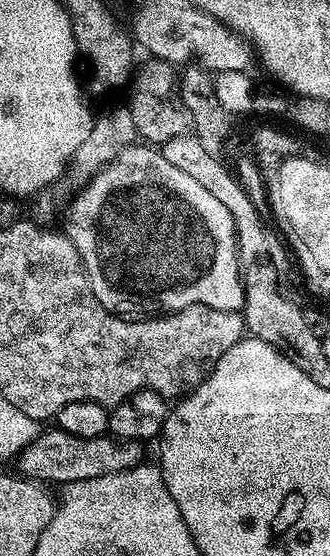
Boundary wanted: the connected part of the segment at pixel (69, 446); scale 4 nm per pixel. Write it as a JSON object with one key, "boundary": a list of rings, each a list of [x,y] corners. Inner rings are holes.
{"boundary":[[[57,427],[37,435],[35,441],[20,451],[16,458],[17,472],[30,481],[80,485],[94,477],[117,475],[143,464],[145,446],[111,437],[76,438]],[[48,431],[48,432],[47,432]],[[76,483],[76,484],[72,484]]]}

